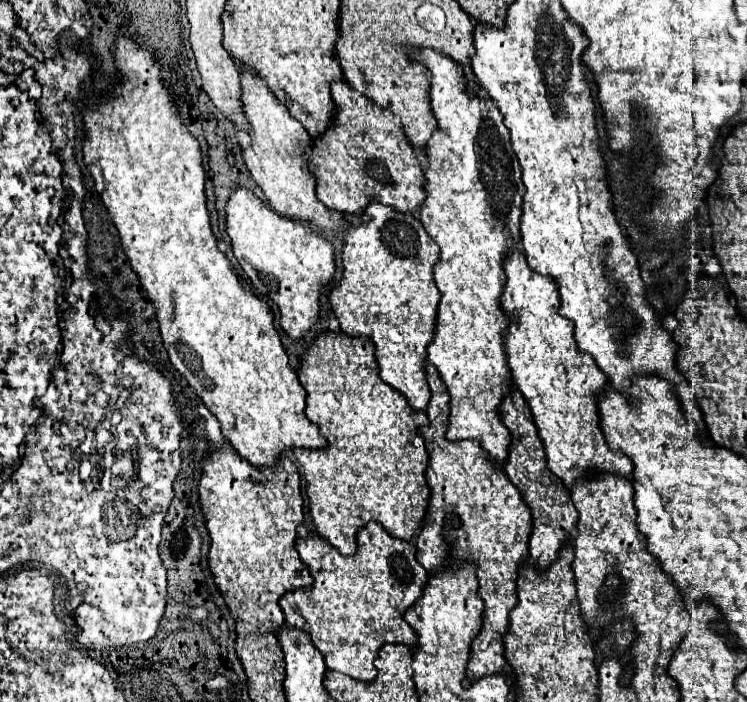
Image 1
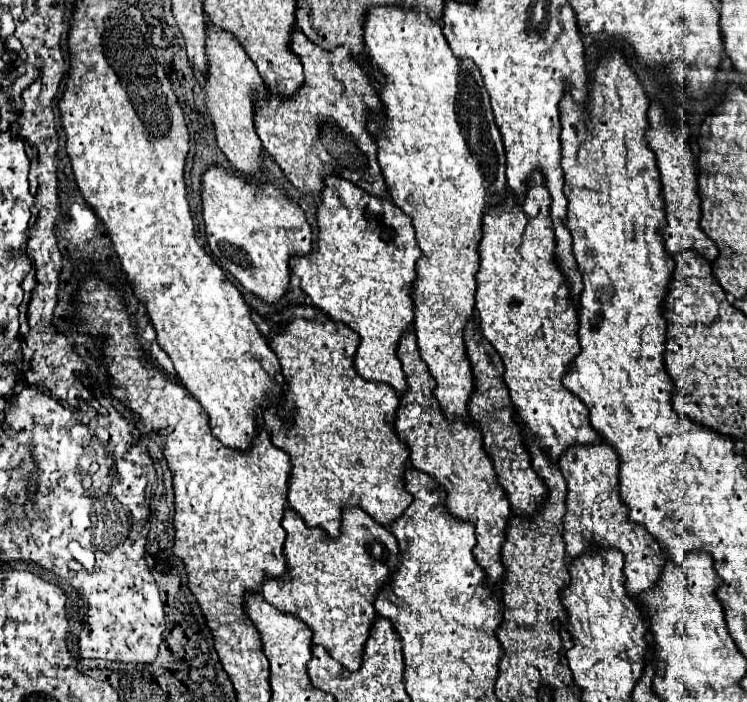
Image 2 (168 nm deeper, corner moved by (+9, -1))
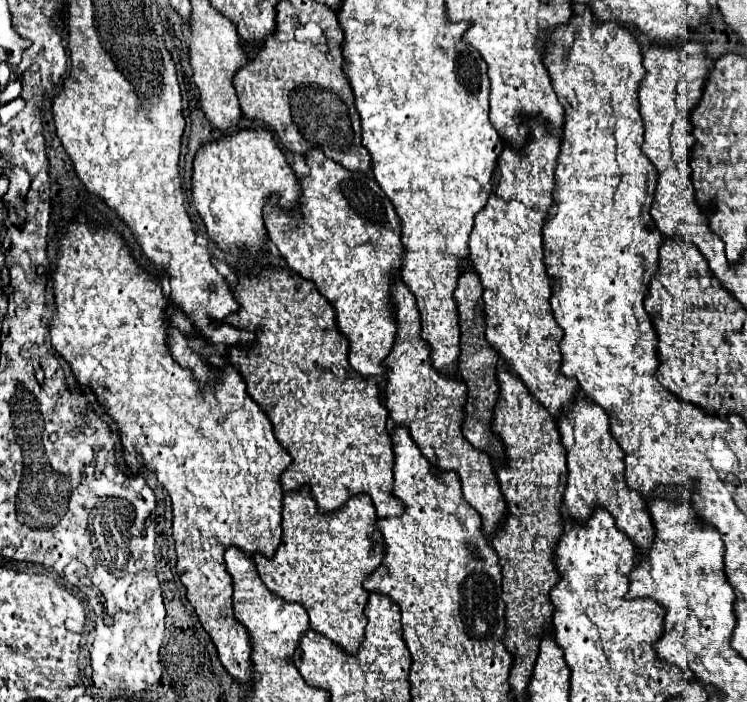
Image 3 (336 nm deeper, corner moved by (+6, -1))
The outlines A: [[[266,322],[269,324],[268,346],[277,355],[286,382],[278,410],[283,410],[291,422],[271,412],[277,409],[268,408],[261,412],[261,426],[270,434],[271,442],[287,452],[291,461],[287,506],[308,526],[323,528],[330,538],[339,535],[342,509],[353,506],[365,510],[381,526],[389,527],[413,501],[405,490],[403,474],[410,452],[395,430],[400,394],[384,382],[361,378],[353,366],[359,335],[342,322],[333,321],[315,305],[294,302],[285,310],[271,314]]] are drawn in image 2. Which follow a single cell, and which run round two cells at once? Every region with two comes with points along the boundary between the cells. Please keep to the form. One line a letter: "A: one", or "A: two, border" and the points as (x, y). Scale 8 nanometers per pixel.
A: one

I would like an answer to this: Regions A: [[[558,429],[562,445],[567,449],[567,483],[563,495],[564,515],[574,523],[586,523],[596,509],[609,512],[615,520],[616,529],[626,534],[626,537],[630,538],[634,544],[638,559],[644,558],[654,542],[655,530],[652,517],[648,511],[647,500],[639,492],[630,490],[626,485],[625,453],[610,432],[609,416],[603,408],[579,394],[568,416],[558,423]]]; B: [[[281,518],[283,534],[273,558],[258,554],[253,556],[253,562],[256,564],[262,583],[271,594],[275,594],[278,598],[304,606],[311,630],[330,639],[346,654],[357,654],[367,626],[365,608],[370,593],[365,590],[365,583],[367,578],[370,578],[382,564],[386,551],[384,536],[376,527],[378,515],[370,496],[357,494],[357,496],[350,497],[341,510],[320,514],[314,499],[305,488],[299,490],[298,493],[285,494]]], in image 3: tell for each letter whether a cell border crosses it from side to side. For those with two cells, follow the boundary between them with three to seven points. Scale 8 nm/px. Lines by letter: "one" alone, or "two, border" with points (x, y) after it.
A: one
B: one

